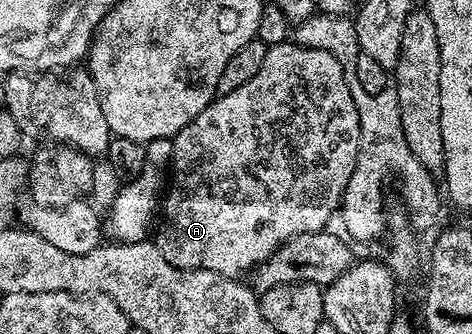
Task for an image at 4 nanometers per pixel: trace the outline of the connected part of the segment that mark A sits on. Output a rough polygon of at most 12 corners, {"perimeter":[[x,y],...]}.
{"perimeter":[[266,49],[172,137],[160,254],[241,277],[342,207],[332,54]]}

